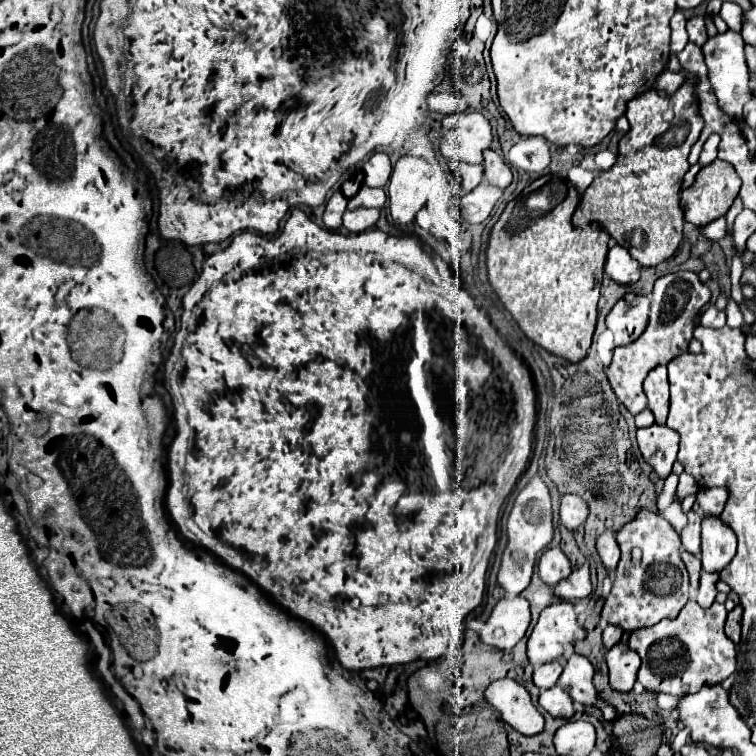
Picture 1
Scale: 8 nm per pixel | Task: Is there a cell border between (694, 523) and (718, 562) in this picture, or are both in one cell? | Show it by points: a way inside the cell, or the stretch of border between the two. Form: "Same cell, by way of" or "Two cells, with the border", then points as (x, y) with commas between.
Two cells, with the border (699, 556), (701, 545), (700, 531), (702, 528), (702, 519)

